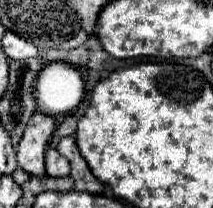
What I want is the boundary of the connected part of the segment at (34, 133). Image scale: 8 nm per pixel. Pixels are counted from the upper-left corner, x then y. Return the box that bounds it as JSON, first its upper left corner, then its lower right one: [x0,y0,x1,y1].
[17,113,55,177]

